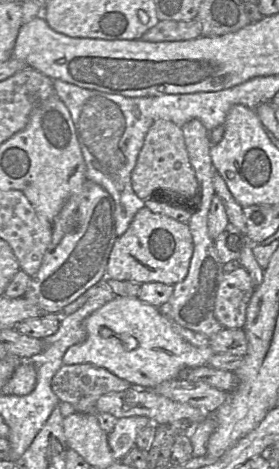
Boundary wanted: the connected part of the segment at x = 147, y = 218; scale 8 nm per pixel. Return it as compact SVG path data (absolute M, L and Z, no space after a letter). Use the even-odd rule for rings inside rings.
M144 206L135 214L126 232L114 242L105 277L140 285L159 282L174 286L186 277L192 254L193 240L188 224L155 214Z

